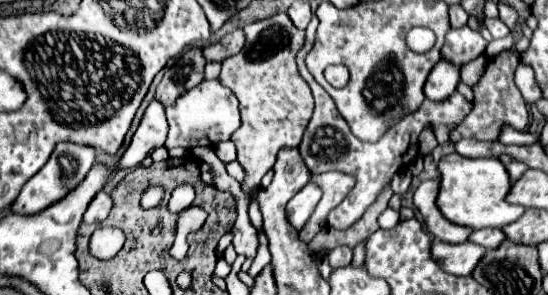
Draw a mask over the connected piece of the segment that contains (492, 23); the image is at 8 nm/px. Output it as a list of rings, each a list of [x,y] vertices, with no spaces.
[[[485,18],[485,28],[491,32],[493,38],[505,38],[509,34],[509,28],[499,18]]]

